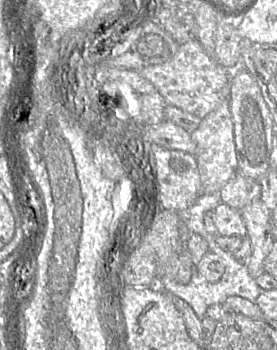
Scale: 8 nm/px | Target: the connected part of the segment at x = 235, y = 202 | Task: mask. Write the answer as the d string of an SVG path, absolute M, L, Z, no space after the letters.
M236 174L219 191L221 202L241 210L253 199L260 198L259 179L252 179Z

